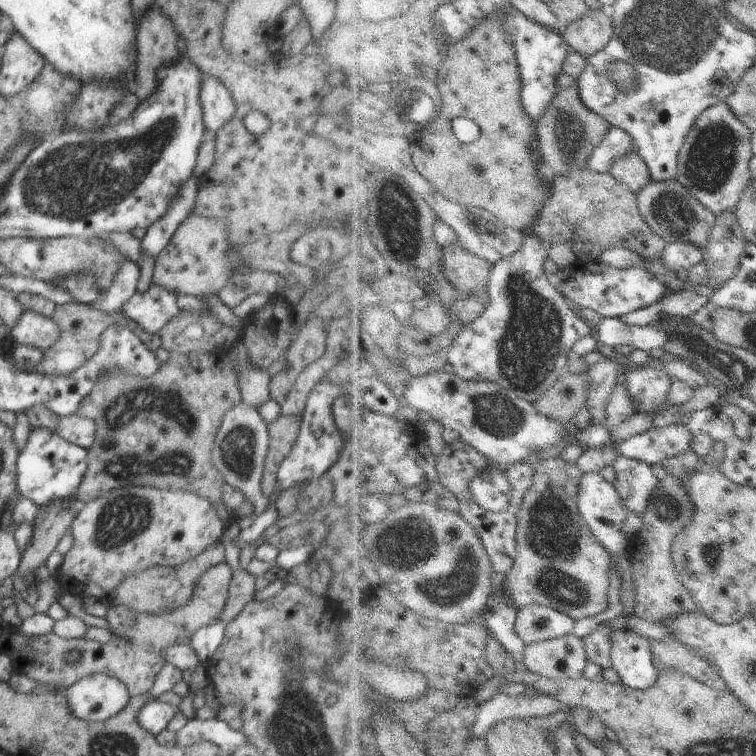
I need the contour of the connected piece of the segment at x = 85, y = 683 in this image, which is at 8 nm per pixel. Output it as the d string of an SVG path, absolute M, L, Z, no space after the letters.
M103 674L87 676L63 690L67 705L80 721L105 721L123 711L131 695L116 677Z

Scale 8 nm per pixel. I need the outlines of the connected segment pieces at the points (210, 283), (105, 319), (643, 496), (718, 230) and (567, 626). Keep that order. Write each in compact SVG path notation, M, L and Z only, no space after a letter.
M190 212L188 218L173 233L166 248L157 256L151 282L172 293L188 294L199 299L210 298L220 292L232 276L232 266L226 256L228 238L222 230L223 226L218 219L209 219Z
M82 303L62 304L57 307L55 322L59 324L62 332L56 340L56 344L48 352L43 352L44 358L40 364L36 364L33 372L38 374L50 374L50 376L66 376L80 368L87 360L90 360L100 344L100 336L108 326L124 325L130 330L138 330L139 324L134 320L128 320L120 313L106 314L100 310L90 309L89 305Z
M619 456L612 465L618 473L615 484L624 498L626 506L632 512L645 516L650 504L650 498L658 485L660 478L654 468L644 460Z
M724 212L722 216L717 216L707 247L706 262L710 266L711 278L707 286L714 288L714 293L722 290L740 272L749 240L738 218L737 212Z
M528 604L519 609L518 634L527 645L556 640L572 634L578 626L577 620L569 614L543 604Z

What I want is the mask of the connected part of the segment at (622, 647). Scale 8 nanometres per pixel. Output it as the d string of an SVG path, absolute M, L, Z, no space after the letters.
M624 626L612 631L613 640L613 668L620 674L621 679L629 687L636 690L650 690L660 680L658 668L652 656L652 640L649 636L641 636L638 630L628 630Z

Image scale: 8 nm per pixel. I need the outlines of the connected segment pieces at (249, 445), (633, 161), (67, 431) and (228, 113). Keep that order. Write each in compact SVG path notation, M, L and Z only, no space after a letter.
M240 403L228 410L222 418L211 449L211 462L222 475L224 483L238 488L244 498L254 504L255 516L272 509L271 498L261 489L264 459L268 454L269 428L257 408Z
M634 152L634 156L628 156L626 160L617 160L611 173L639 194L652 183L653 179L649 164L638 152Z
M79 414L59 417L56 432L70 444L89 449L96 438L96 423Z
M202 73L200 102L205 130L211 130L216 134L224 124L232 120L236 103L230 95L230 91L221 84L219 78Z

